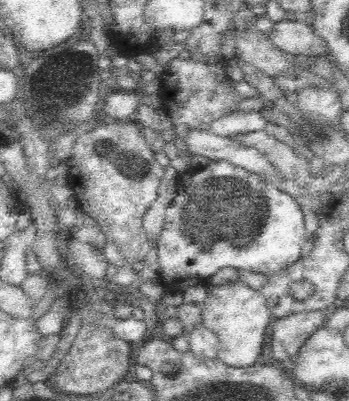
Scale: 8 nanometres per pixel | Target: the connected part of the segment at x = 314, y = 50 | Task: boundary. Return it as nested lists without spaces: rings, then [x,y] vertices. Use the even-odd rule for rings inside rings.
[[[302,18],[296,22],[283,19],[266,34],[280,51],[308,58],[329,57],[326,41],[320,39],[313,25],[307,24]]]

